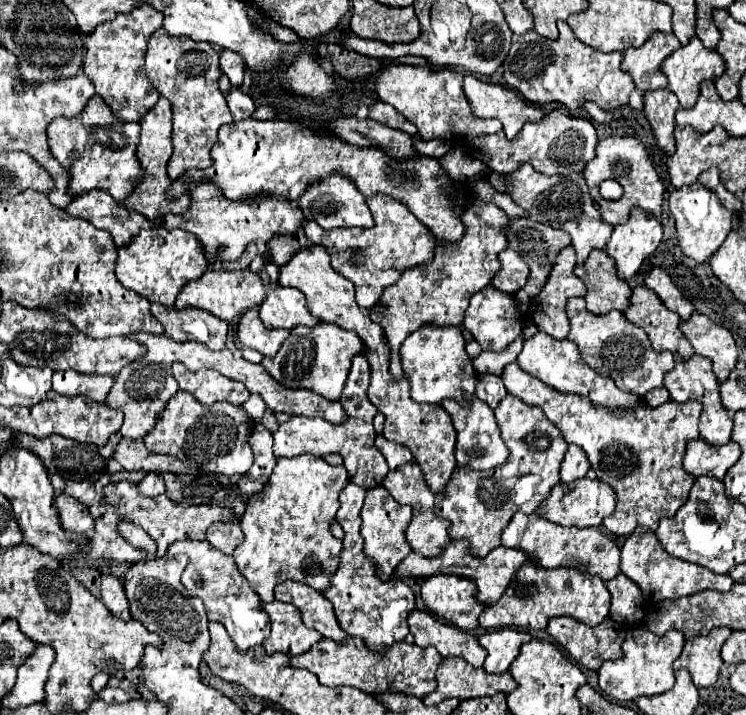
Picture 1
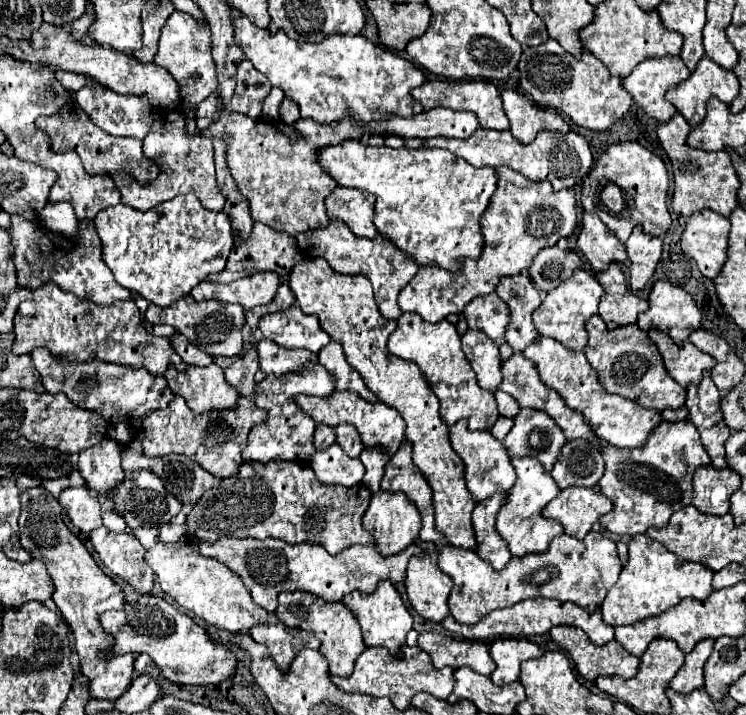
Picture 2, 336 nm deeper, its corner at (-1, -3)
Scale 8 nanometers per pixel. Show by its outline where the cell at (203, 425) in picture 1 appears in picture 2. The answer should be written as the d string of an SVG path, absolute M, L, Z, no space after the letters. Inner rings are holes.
M174 396L168 408L154 410L146 414L140 422L136 438L142 442L144 454L148 458L166 456L166 454L184 454L216 478L230 478L238 472L242 464L242 448L246 446L246 436L252 424L266 420L266 410L258 408L250 398L238 398L234 410L206 412L202 416L194 414L182 396Z

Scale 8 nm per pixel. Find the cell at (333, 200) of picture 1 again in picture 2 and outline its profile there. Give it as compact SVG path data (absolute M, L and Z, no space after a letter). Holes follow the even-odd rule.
M336 186L326 198L328 218L330 220L344 220L356 236L374 238L378 234L378 230L372 222L374 200L376 200L376 196L370 192Z

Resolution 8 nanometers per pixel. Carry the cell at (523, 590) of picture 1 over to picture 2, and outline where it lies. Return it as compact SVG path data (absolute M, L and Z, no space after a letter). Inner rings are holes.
M524 600L522 604L516 604L514 608L504 608L498 612L490 612L486 618L482 618L478 624L466 626L466 624L458 624L450 614L440 622L448 632L452 632L458 638L466 638L466 640L486 640L492 636L502 636L502 638L528 638L528 636L536 636L536 634L546 634L550 628L566 624L566 626L576 626L582 628L586 632L586 636L602 646L608 644L610 640L614 640L614 628L610 628L608 624L602 624L600 612L596 614L586 614L584 608L578 608L576 604L570 602L560 602L560 600Z

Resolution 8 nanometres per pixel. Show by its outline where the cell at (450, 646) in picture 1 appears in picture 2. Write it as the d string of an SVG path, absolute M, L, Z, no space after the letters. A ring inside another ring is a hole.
M424 632L418 638L418 646L430 654L434 668L470 666L472 670L484 676L490 676L496 668L496 662L492 660L488 646L478 640L464 640L438 632Z

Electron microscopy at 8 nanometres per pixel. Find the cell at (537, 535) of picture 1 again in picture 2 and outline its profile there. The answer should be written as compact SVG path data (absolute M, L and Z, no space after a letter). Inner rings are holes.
M514 456L514 458L510 458L510 462L512 462L518 478L516 478L516 484L512 486L508 498L506 498L506 504L498 512L496 530L508 542L512 556L544 552L548 548L550 540L564 532L562 526L556 520L542 516L544 506L550 502L552 496L556 498L560 490L558 490L556 482L552 480L552 476L544 470L544 466L538 460L534 460L530 456L524 456L524 458Z

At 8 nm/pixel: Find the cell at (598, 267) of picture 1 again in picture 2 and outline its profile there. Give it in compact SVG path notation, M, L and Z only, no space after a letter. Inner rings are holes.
M610 264L610 268L598 276L598 282L606 290L604 298L600 300L598 314L602 316L602 320L610 330L634 324L636 316L640 312L646 312L648 302L630 292L628 282L618 264Z

